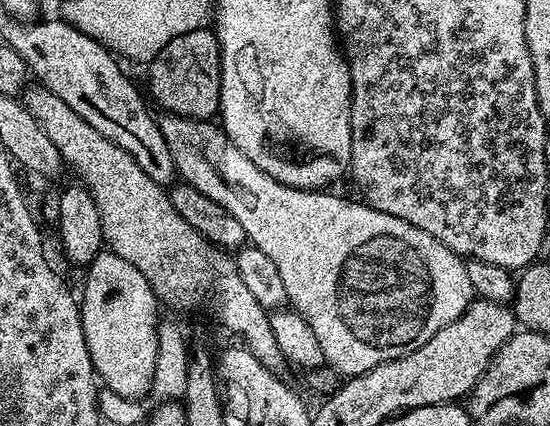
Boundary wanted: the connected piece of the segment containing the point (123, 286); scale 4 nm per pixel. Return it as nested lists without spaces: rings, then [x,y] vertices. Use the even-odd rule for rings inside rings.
[[[111,251],[100,252],[85,273],[79,307],[92,368],[109,392],[128,400],[142,399],[151,392],[157,367],[157,295],[132,263]]]

